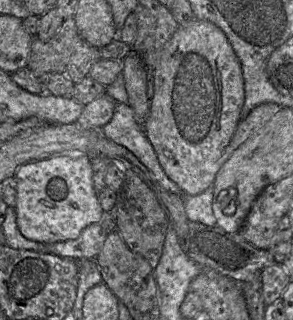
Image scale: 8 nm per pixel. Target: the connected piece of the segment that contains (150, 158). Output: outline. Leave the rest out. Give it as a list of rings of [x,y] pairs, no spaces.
[[[116,102],[111,120],[100,129],[100,132],[105,138],[129,150],[148,169],[151,177],[161,188],[175,194],[181,194],[179,187],[162,170],[143,127],[135,119],[134,111],[128,104]]]

